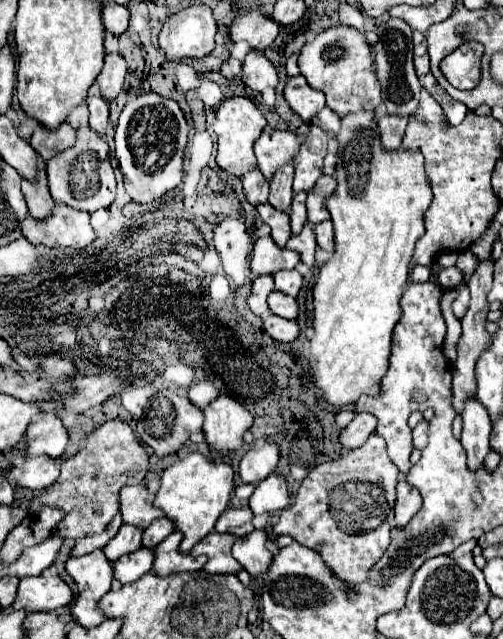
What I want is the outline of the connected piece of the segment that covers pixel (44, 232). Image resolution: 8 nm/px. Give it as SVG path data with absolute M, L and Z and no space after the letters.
M56 203L46 219L34 219L32 215L26 215L22 221L22 233L28 241L42 243L46 247L60 245L70 249L84 249L94 241L90 215L62 203Z

